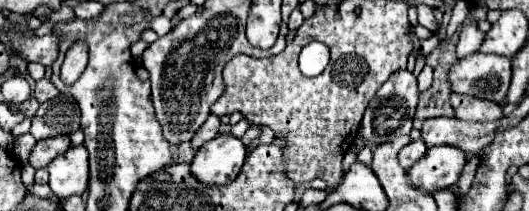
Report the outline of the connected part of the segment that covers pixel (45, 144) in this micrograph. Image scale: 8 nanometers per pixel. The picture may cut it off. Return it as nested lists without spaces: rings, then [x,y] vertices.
[[[52,137],[52,139],[44,139],[38,141],[32,155],[30,155],[30,165],[34,169],[46,167],[52,159],[56,159],[58,155],[64,155],[70,149],[70,137]]]

